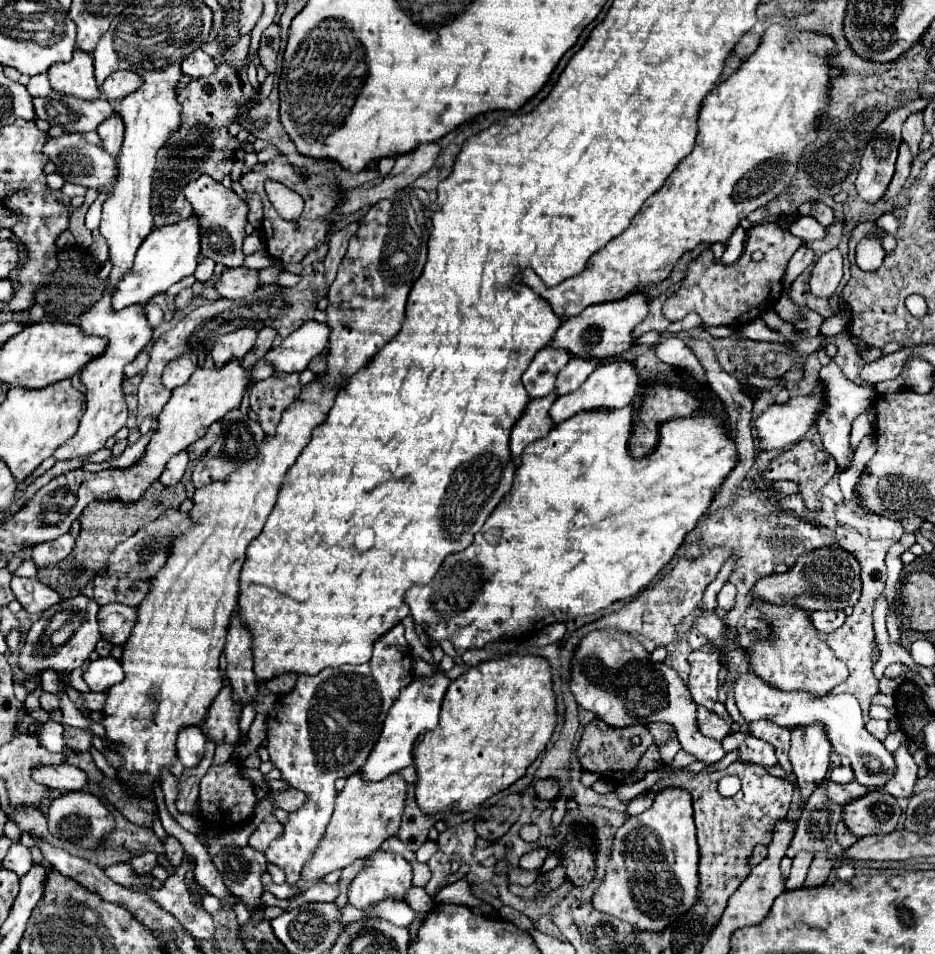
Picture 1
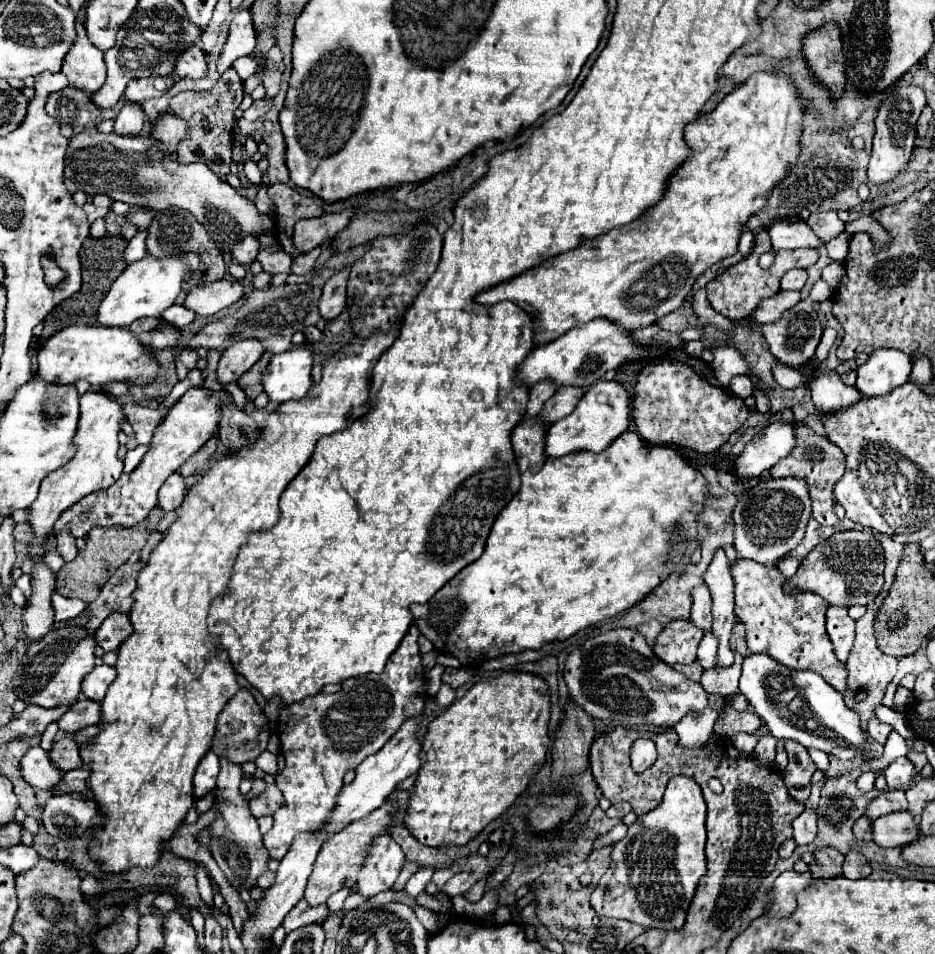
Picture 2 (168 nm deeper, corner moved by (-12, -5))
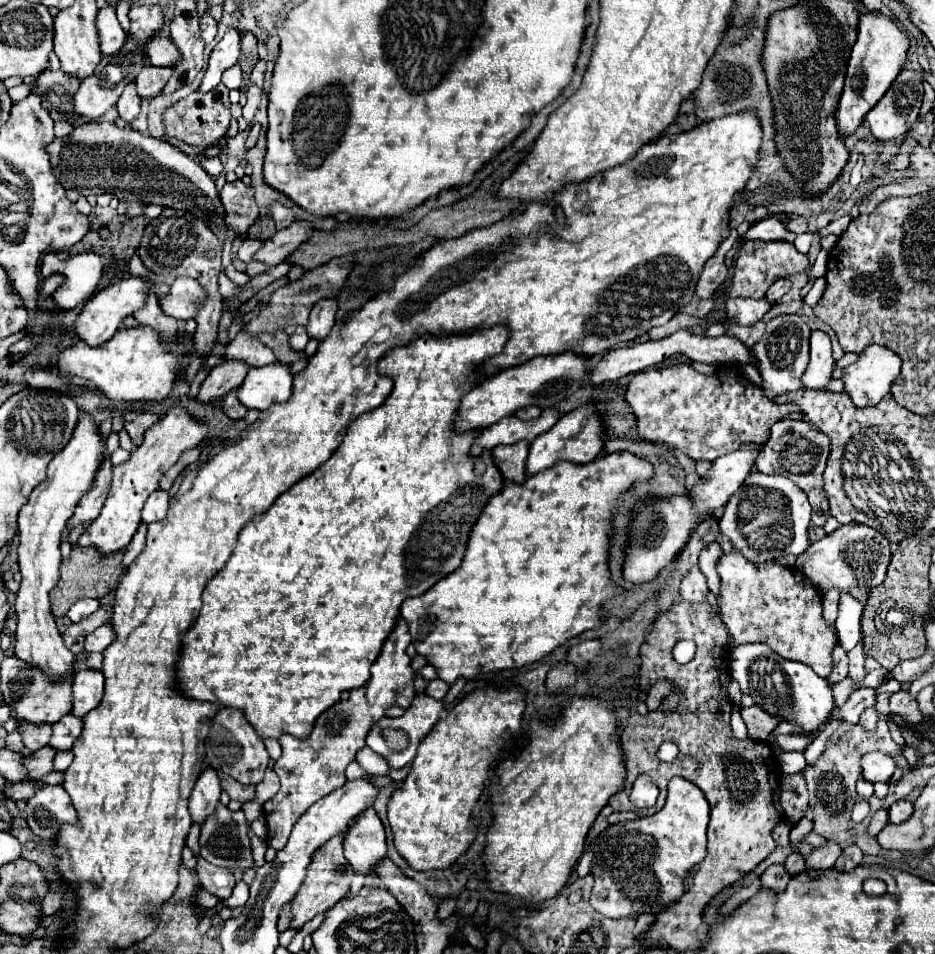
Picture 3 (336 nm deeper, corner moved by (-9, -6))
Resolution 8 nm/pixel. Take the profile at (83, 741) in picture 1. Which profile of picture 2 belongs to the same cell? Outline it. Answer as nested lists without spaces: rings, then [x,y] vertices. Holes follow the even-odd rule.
[[[63,737],[63,739],[55,741],[49,751],[49,759],[61,771],[83,767],[81,757],[79,757],[79,747],[75,745],[75,741],[71,737]]]

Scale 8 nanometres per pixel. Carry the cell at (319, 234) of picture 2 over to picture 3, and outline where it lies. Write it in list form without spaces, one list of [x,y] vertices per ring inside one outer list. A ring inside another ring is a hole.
[[[296,220],[288,228],[278,230],[272,238],[268,238],[264,248],[258,250],[254,258],[268,266],[276,266],[284,262],[286,256],[290,256],[290,252],[294,252],[294,248],[298,248],[306,236],[310,236],[310,232],[314,232],[314,228],[308,220]]]

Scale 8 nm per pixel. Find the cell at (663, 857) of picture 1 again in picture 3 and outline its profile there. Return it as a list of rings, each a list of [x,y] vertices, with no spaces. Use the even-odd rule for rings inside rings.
[[[672,778],[668,782],[666,804],[660,812],[648,818],[636,818],[608,826],[604,834],[600,834],[600,842],[594,848],[594,862],[592,862],[594,888],[590,896],[592,908],[608,918],[636,918],[640,914],[656,916],[668,910],[672,904],[676,904],[684,894],[684,880],[690,868],[694,868],[706,856],[708,818],[710,818],[710,808],[702,790],[688,780]]]

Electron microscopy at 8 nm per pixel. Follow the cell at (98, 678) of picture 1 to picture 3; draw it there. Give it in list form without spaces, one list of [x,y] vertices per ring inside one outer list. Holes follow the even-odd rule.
[[[80,670],[72,682],[72,692],[74,692],[74,704],[72,704],[72,714],[74,716],[86,716],[92,708],[96,708],[102,700],[102,690],[104,690],[104,676],[100,670]]]

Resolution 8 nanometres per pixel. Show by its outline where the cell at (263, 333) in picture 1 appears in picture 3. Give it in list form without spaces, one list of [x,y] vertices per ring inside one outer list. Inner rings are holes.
[[[238,390],[228,392],[228,396],[222,400],[222,410],[224,410],[224,414],[226,414],[228,418],[232,418],[232,420],[244,418],[246,412],[248,412],[248,408],[238,400]]]

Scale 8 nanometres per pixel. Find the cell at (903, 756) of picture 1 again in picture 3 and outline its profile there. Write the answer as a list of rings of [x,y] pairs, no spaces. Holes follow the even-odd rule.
[[[870,752],[862,758],[862,778],[868,782],[888,782],[894,770],[894,758],[888,754]]]

